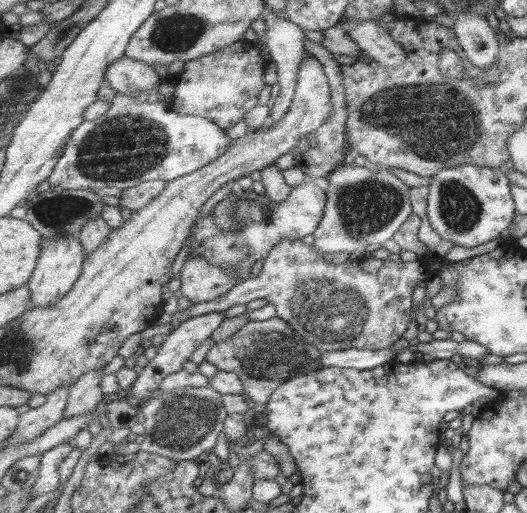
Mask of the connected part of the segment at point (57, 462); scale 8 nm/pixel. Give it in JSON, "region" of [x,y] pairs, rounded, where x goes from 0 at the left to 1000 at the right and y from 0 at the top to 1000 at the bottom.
{"region":[[[140,862],[125,864],[87,883],[80,885],[80,899],[76,906],[76,934],[68,938],[65,949],[66,969],[87,965],[87,961],[102,959],[110,955],[110,938],[114,938],[114,926],[110,926],[110,910],[118,906],[118,901],[137,887],[140,879]]]}

